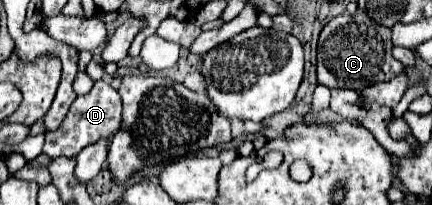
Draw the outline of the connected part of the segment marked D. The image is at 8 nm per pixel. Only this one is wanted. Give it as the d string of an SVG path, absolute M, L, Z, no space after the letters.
M97 81L93 89L87 95L81 95L73 101L73 107L69 109L69 115L65 117L65 123L61 123L59 129L45 133L45 147L43 153L51 159L63 155L63 157L75 157L83 147L95 143L97 139L111 137L121 127L121 97L119 93L105 81Z

